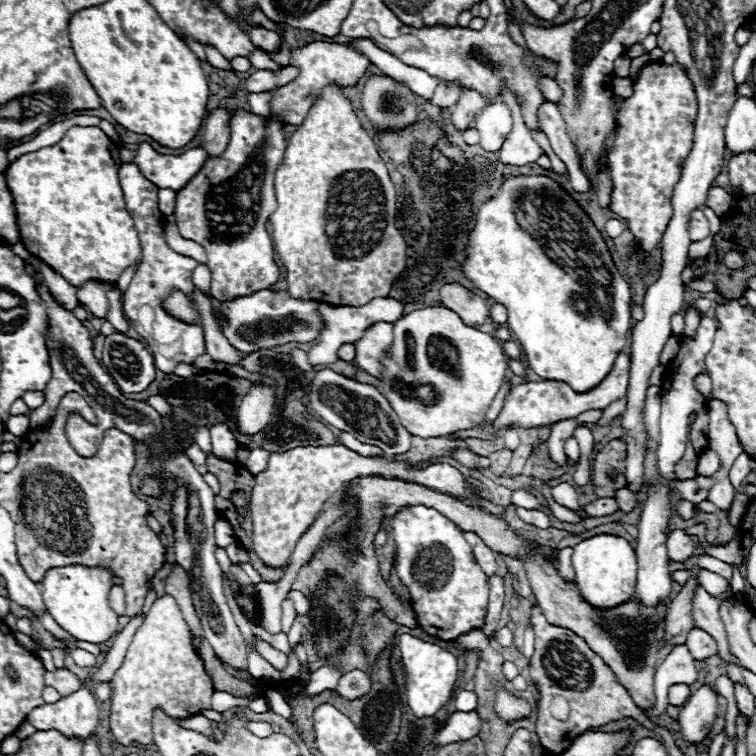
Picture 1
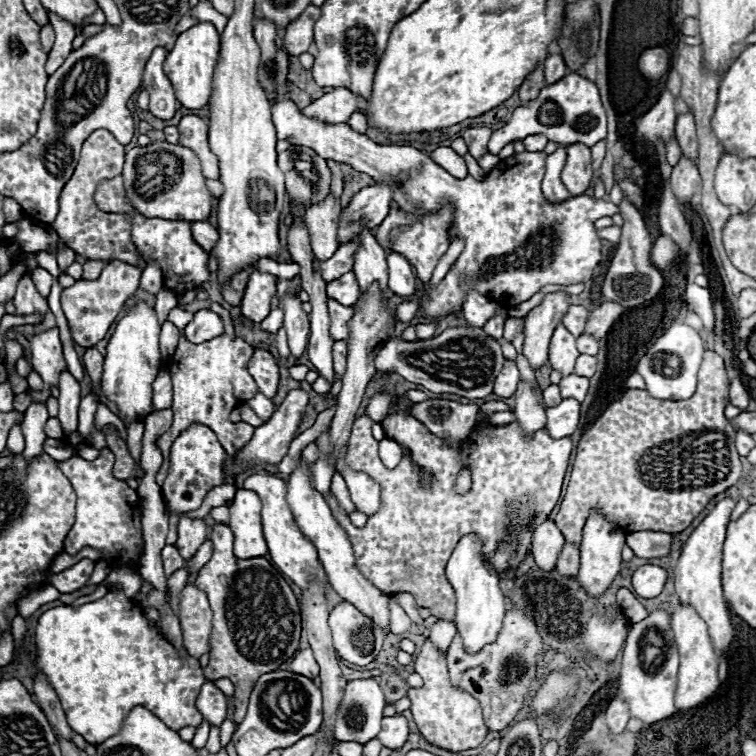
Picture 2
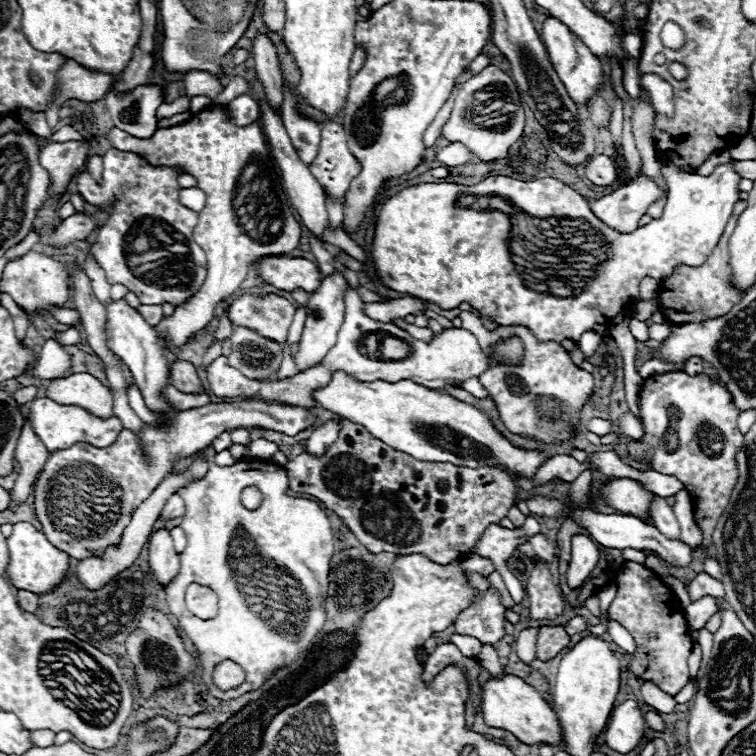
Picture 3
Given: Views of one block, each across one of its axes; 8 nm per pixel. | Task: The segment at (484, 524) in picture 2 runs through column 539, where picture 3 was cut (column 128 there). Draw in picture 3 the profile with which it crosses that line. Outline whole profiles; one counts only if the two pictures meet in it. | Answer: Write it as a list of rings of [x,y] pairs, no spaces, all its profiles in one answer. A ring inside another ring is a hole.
[[[240,400],[206,404],[184,410],[168,422],[145,424],[141,437],[130,430],[122,430],[116,442],[108,448],[76,442],[74,446],[48,456],[34,486],[34,512],[44,536],[56,548],[76,560],[84,560],[84,556],[100,556],[104,548],[120,544],[120,536],[132,518],[132,512],[156,490],[178,456],[190,456],[196,450],[210,446],[220,432],[266,428],[296,436],[314,422],[316,414],[308,408],[288,408],[288,404],[272,404],[264,400]],[[144,435],[149,435],[148,452],[142,445]]]

